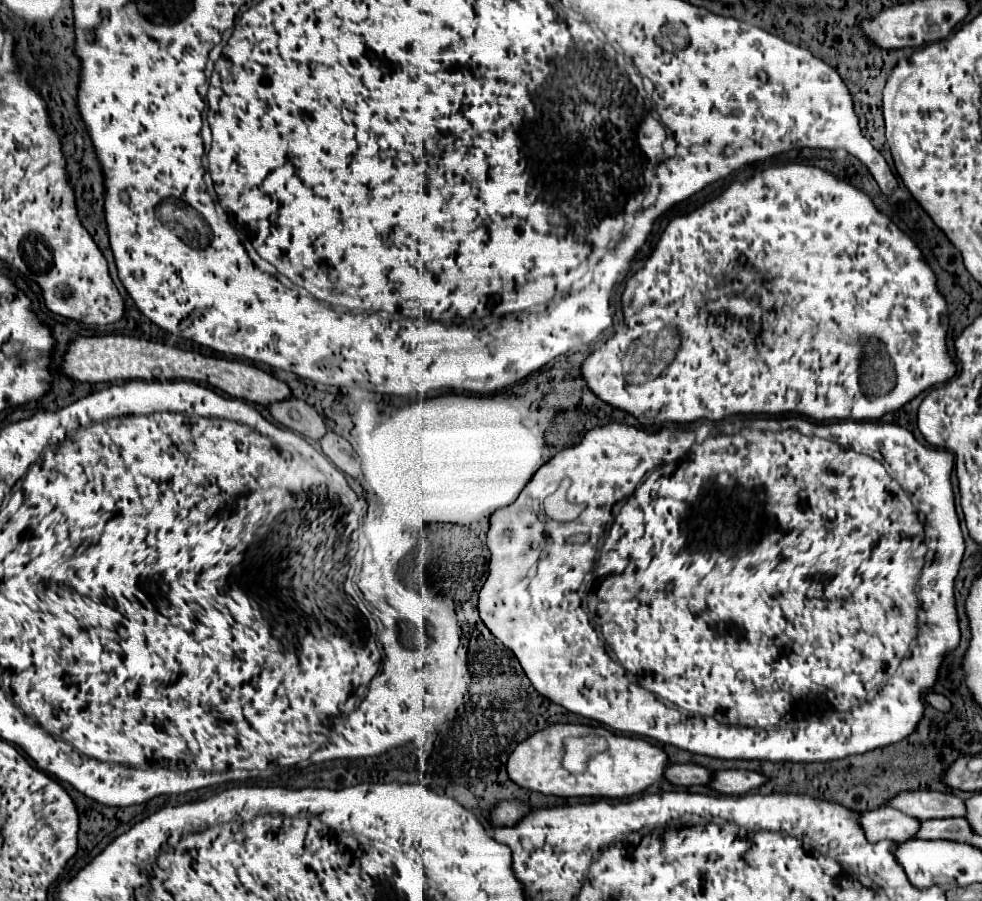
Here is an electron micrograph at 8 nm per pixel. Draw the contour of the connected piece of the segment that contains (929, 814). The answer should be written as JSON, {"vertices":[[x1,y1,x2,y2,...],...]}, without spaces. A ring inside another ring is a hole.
{"vertices":[[900,791,898,797,884,805,894,807,896,811,902,811,904,815,910,815,918,821,966,815,964,801,942,791]]}

